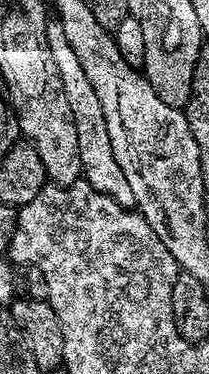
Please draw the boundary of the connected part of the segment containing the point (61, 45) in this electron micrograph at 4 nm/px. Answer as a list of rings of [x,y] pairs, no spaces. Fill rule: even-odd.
[[[57,19],[47,20],[46,34],[48,47],[52,51],[52,59],[56,63],[56,71],[60,75],[60,83],[64,87],[64,95],[68,95],[68,107],[72,107],[72,119],[76,123],[76,143],[80,147],[80,163],[82,177],[96,191],[116,199],[116,203],[130,207],[134,205],[132,187],[128,187],[128,178],[120,171],[120,163],[116,163],[116,155],[112,155],[112,139],[108,139],[108,123],[104,123],[104,107],[100,107],[100,98],[92,87],[88,75],[84,75],[84,67],[80,67],[80,59],[76,51],[64,36],[64,27]]]

